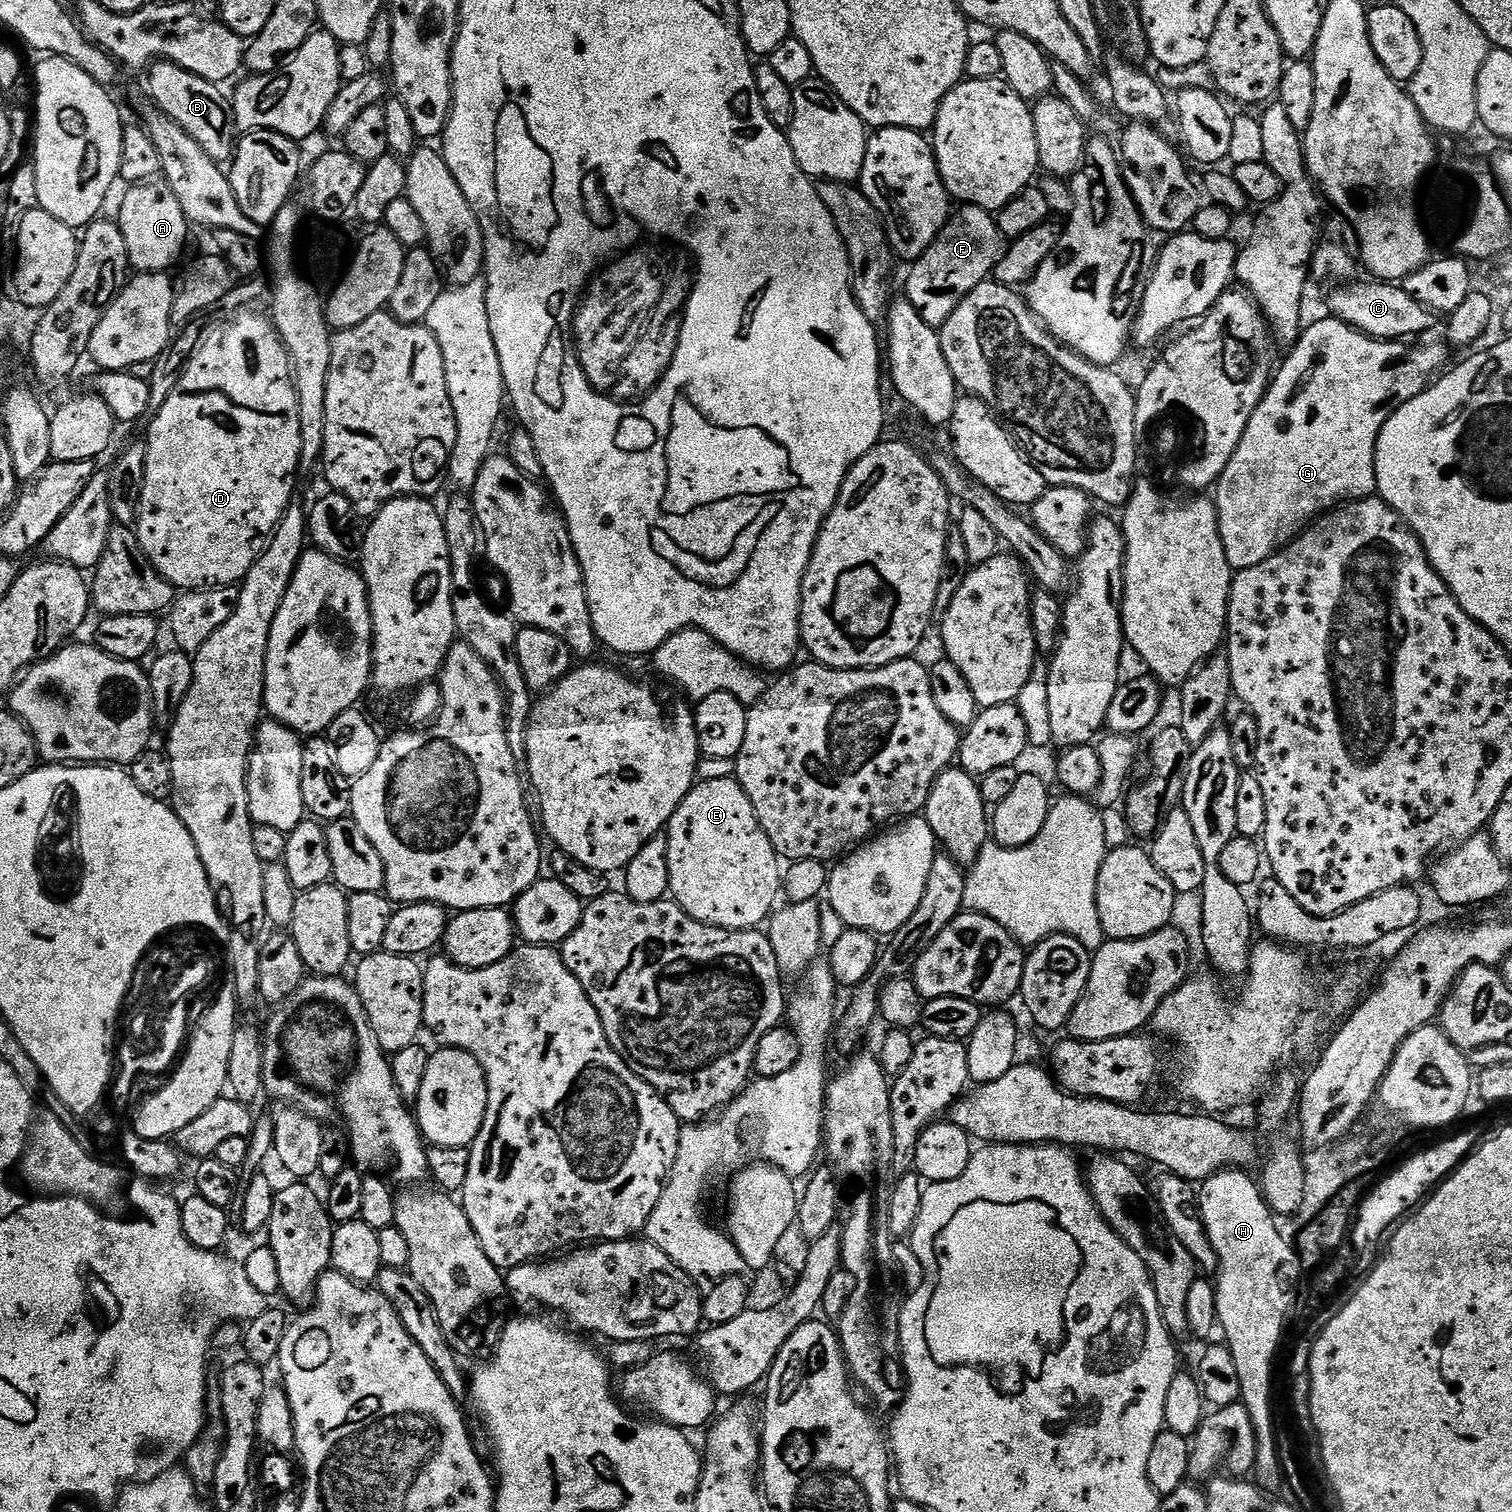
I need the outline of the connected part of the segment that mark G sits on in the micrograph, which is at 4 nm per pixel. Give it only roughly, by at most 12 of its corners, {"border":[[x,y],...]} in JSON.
{"border":[[1307,325],[1214,485],[1234,570],[1376,492],[1449,349]]}

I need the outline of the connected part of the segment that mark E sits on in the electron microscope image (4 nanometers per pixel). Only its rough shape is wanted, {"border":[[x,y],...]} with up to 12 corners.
{"border":[[734,778],[700,780],[668,821],[670,896],[756,930],[781,857]]}

